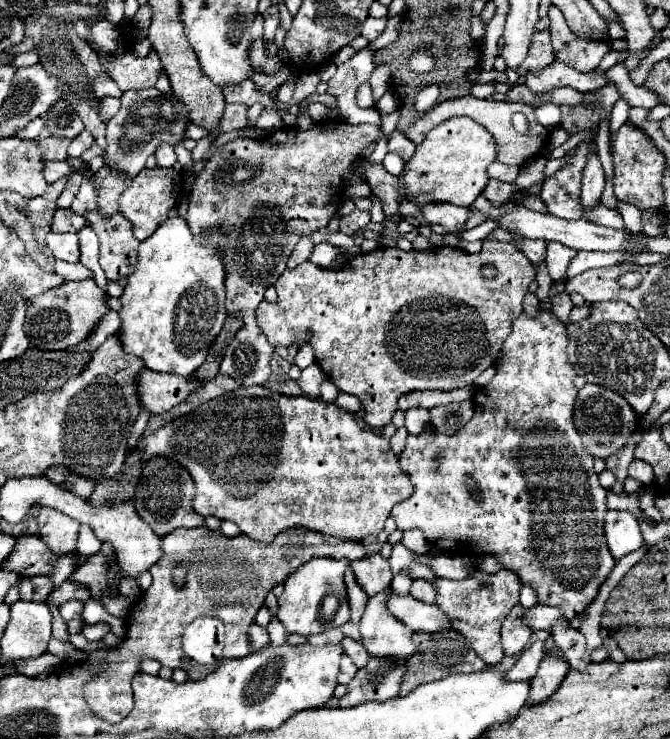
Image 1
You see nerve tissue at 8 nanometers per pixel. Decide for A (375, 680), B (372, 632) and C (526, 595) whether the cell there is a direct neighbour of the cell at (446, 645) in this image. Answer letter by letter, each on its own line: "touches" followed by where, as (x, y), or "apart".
A: touches (403, 678)
B: touches (415, 646)
C: apart

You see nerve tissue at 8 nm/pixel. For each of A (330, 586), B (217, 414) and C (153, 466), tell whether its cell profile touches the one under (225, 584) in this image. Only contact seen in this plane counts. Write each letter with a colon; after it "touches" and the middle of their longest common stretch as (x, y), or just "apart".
A: touches (317, 557)
B: touches (303, 527)
C: touches (182, 528)

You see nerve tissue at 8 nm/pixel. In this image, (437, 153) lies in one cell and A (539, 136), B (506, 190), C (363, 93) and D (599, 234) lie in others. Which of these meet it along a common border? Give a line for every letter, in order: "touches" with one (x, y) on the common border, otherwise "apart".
A: touches (471, 119)
B: touches (485, 186)
C: apart
D: touches (474, 199)

